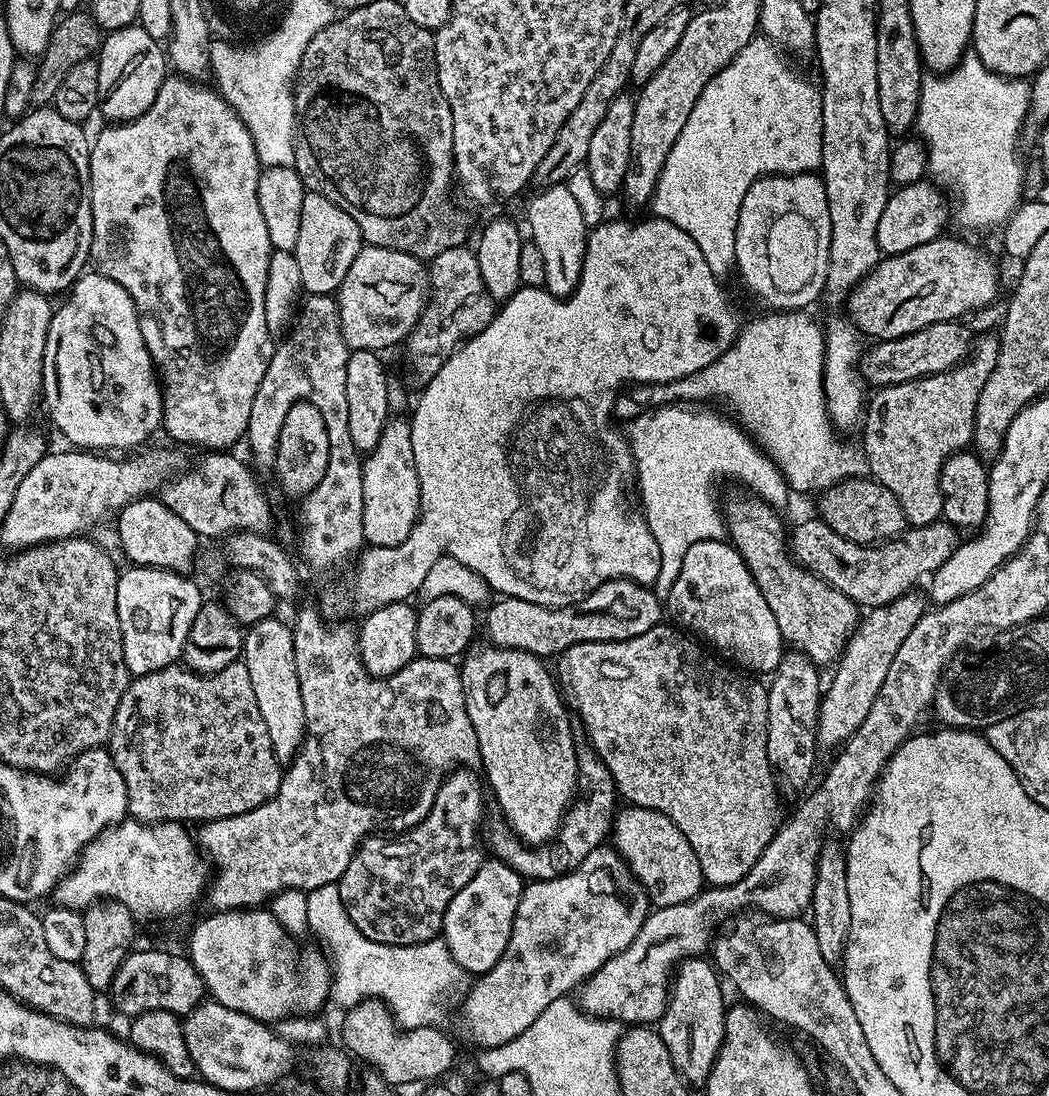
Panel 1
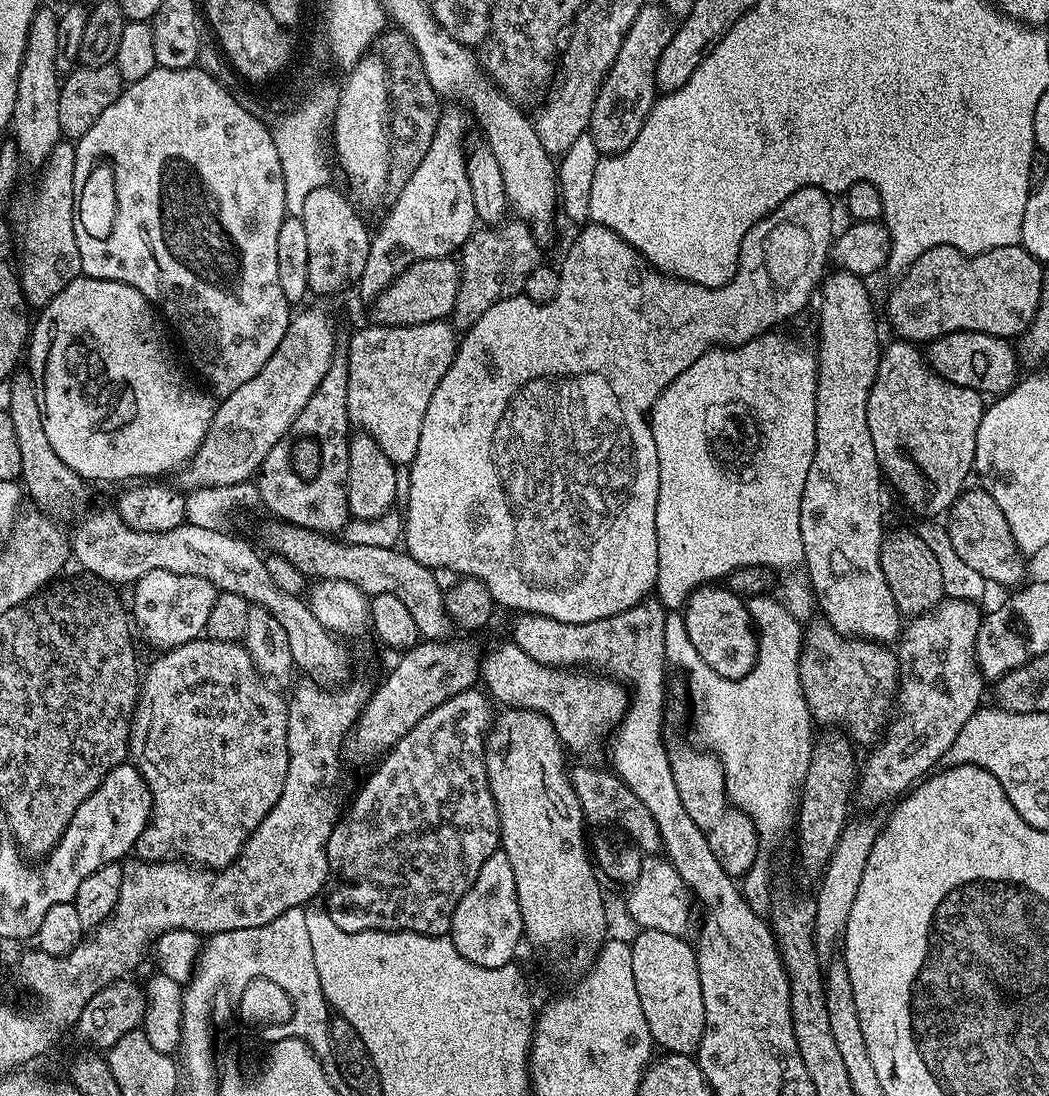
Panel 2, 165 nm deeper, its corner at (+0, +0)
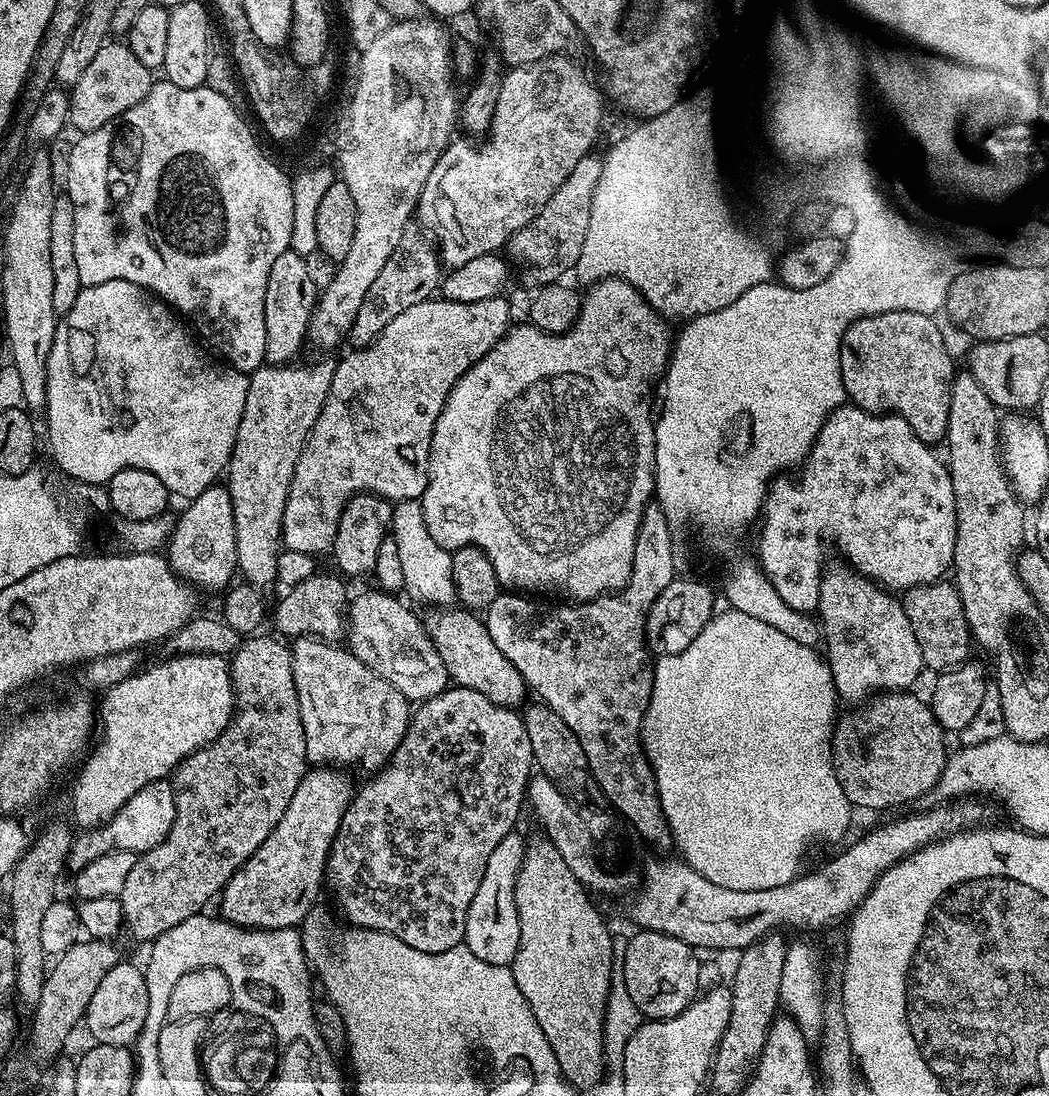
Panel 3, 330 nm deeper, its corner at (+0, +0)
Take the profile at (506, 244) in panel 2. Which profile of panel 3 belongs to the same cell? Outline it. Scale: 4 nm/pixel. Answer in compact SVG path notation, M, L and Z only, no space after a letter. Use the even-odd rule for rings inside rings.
M599 155L583 156L574 170L570 170L566 182L562 182L562 186L550 194L538 214L534 214L534 218L530 218L530 222L526 222L526 226L522 226L522 230L518 230L508 240L507 259L513 265L521 264L524 267L524 280L531 286L555 284L567 272L569 275L575 269L578 254L582 254L582 238L586 238L590 202L594 196L594 186L598 186L601 163Z

